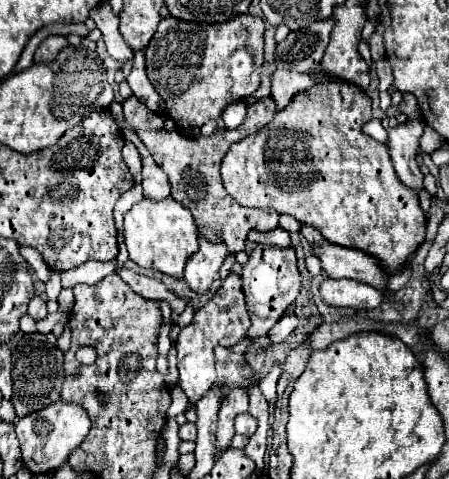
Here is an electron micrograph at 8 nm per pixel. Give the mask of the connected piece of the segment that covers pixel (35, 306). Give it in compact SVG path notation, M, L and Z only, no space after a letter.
M34 296L34 298L30 298L28 314L30 314L34 320L38 320L38 318L44 318L44 316L46 316L46 302L44 302L40 296Z

